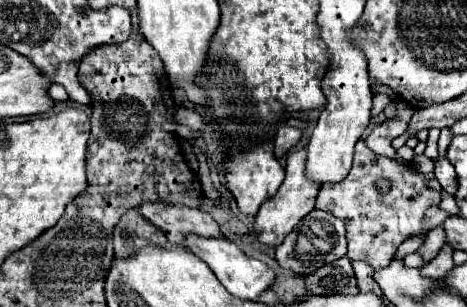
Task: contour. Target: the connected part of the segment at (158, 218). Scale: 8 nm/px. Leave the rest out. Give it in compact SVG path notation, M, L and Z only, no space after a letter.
M142 202L138 210L148 222L152 222L166 234L170 244L184 242L184 236L192 232L204 238L222 236L216 220L210 214L196 208L166 202Z

